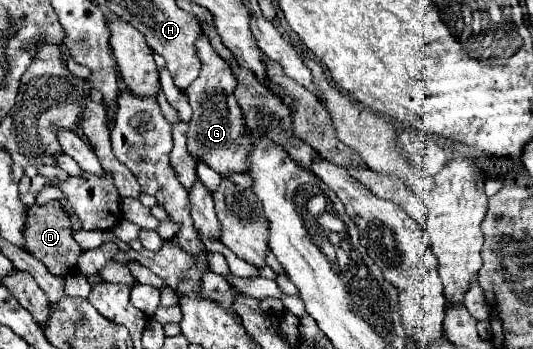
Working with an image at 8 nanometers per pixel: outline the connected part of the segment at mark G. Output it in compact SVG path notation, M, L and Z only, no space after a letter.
M201 33L201 37L195 41L195 51L201 61L201 73L199 77L187 87L185 95L189 97L189 105L193 107L193 117L189 121L189 133L187 133L187 147L195 161L205 161L209 167L213 167L219 175L227 175L229 171L247 171L247 151L249 141L245 137L243 129L243 113L239 111L239 105L235 103L235 75L231 67L225 63L225 59L219 59L215 55L211 43L207 43L207 37Z

